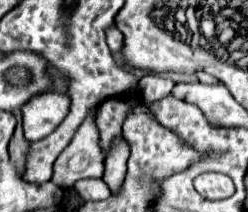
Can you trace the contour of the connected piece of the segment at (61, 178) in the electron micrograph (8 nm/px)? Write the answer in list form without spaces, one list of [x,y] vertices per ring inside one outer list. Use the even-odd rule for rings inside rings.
[[[97,106],[91,108],[83,124],[77,128],[71,144],[55,160],[53,182],[61,188],[73,188],[81,178],[103,178],[103,148],[99,146],[99,132],[95,124]]]

